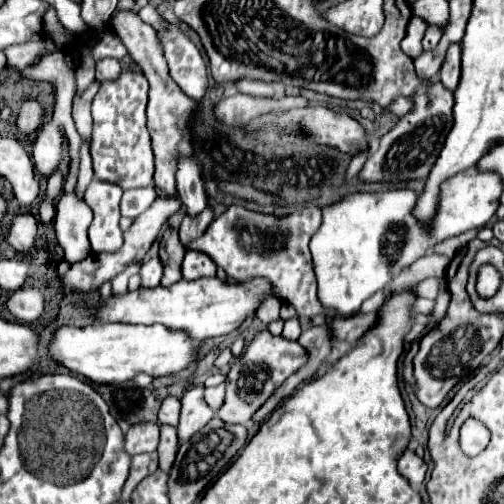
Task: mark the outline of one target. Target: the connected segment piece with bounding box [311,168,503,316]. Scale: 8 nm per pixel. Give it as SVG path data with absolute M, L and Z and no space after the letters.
M469 168L441 184L437 212L429 222L421 222L413 216L413 208L417 206L419 196L411 188L387 192L353 192L341 198L337 204L325 206L323 222L311 238L319 302L325 308L335 308L339 316L351 316L359 312L361 304L369 296L385 288L401 274L403 268L425 256L435 244L473 228L485 228L499 208L501 192L503 186L497 174Z

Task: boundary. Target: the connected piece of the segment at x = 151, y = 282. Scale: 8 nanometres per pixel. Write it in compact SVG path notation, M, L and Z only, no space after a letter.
M155 256L155 258L151 258L151 260L147 260L147 262L143 262L143 266L141 266L141 286L145 286L145 288L155 288L157 284L159 284L159 280L161 280L161 276L163 276L163 262Z

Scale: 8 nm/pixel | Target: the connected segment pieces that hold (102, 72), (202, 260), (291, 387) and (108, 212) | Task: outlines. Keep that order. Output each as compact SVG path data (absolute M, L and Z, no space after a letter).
M115 58L97 60L97 80L117 78L117 74L121 74L121 64Z
M187 250L183 260L183 278L185 280L199 280L199 278L211 278L215 276L217 264L203 252Z
M323 324L323 326L311 326L311 328L307 328L307 330L299 336L301 346L305 346L305 350L309 350L309 354L311 354L307 366L301 368L301 370L299 370L297 374L293 374L291 378L287 378L287 382L285 382L283 386L279 386L279 388L271 394L271 398L253 414L253 422L261 422L263 418L267 418L285 398L289 398L289 396L295 392L295 388L297 388L299 384L303 384L305 380L309 380L309 378L315 376L319 364L321 364L321 362L329 356L329 352L331 352L333 336L331 336L329 332L331 332L331 330L329 330L329 324Z
M93 180L85 192L85 202L91 206L95 218L89 226L89 240L93 252L113 252L121 248L123 234L119 228L119 202L123 190L111 182Z

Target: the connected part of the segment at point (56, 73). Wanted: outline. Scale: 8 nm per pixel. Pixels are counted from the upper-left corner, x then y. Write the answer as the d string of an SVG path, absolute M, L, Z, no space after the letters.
M45 54L41 62L33 68L21 70L21 74L29 80L45 80L55 86L55 110L53 110L53 122L59 124L67 136L69 152L71 152L71 164L69 174L65 176L63 194L69 194L75 188L77 174L79 174L79 148L81 148L81 136L77 134L71 118L71 98L75 92L75 72L67 68L63 62L63 54Z

